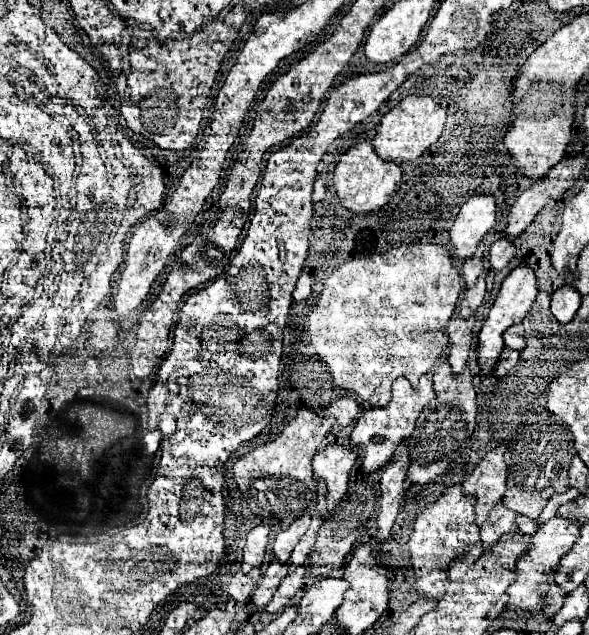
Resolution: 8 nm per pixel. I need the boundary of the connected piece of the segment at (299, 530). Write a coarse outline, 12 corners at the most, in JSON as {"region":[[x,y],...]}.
{"region":[[301,516],[273,540],[273,556],[287,562],[295,544],[309,528]]}

